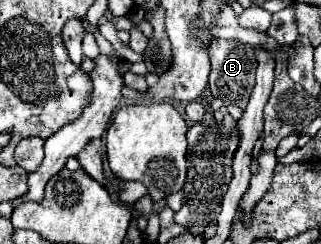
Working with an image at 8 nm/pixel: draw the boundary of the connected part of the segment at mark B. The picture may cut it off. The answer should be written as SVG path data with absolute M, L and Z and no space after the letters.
M215 38L209 44L209 56L211 56L211 74L209 74L209 88L215 98L219 98L223 104L235 104L241 110L247 108L251 90L255 86L255 68L257 58L251 46L237 42L237 40L221 40Z

